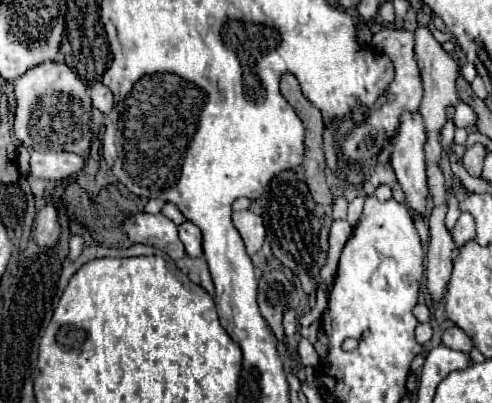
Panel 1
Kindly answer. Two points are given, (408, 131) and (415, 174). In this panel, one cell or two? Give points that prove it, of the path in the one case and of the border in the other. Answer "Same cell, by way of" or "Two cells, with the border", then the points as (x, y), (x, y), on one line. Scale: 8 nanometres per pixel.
Same cell, by way of (415, 139)

